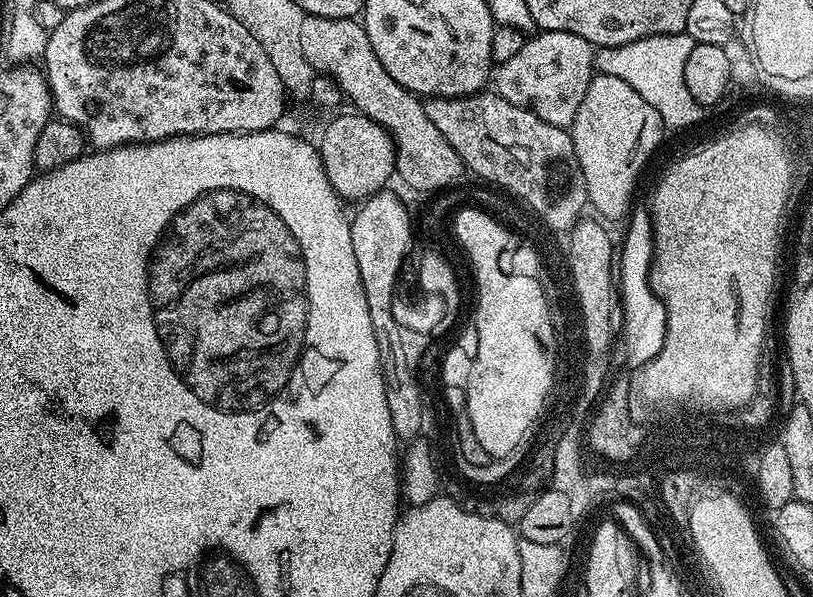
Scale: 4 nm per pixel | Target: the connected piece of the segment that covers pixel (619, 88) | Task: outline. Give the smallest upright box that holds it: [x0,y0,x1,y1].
[570,74,662,216]

